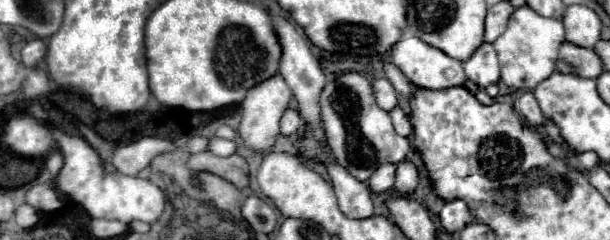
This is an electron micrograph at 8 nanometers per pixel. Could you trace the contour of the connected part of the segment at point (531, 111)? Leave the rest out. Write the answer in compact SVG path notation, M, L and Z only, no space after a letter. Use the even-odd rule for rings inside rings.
M524 92L520 98L516 98L514 100L514 110L520 116L524 116L526 122L532 124L532 126L542 124L542 120L544 120L542 110L540 110L540 106L538 106L538 102L536 102L536 98L534 98L532 92Z

